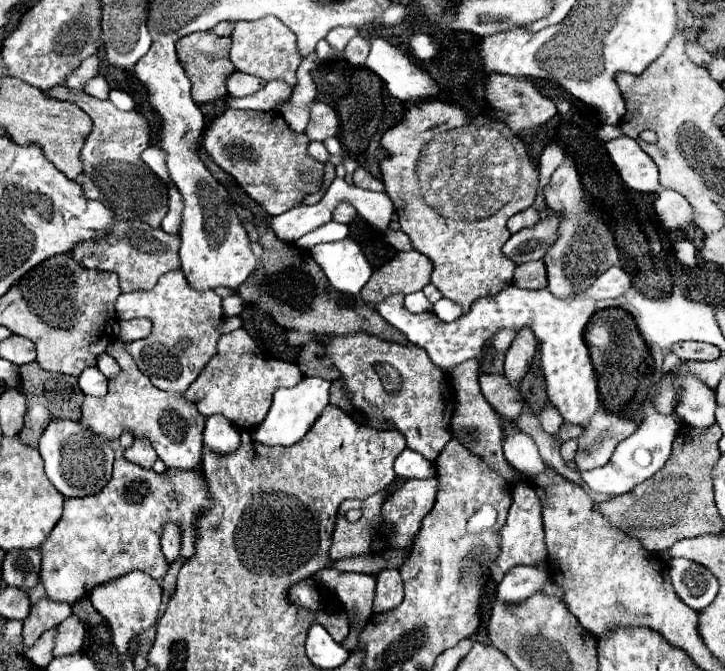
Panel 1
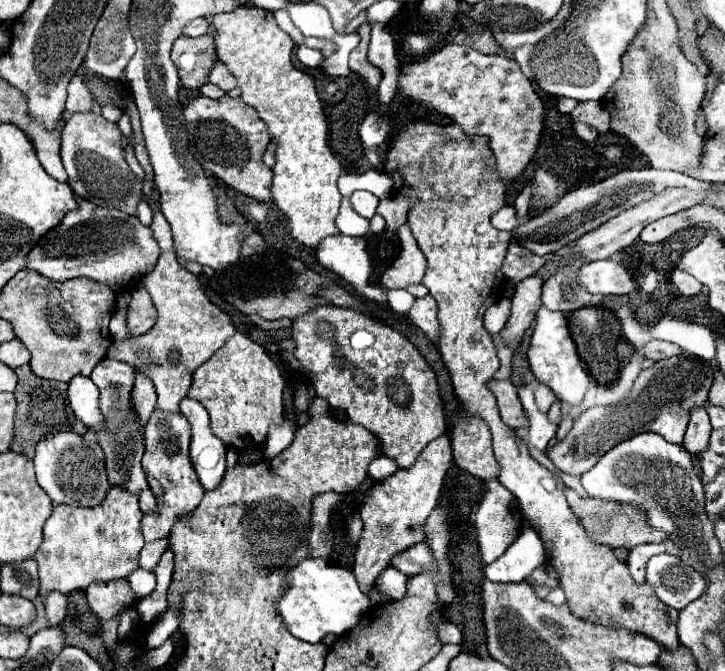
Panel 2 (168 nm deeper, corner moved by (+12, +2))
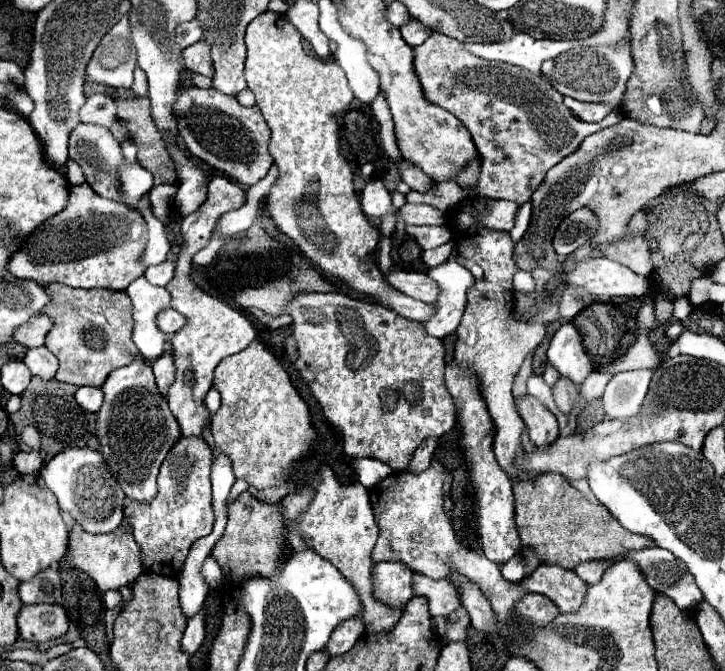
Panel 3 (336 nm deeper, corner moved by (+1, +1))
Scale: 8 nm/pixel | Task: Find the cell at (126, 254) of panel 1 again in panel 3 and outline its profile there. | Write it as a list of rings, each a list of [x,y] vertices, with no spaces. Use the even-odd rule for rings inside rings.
[[[79,184],[79,186],[71,186],[67,208],[57,216],[49,218],[43,226],[39,226],[33,234],[29,234],[23,240],[21,250],[15,252],[9,262],[9,272],[17,278],[35,280],[37,284],[59,282],[71,288],[125,290],[133,280],[137,280],[145,272],[143,264],[139,264],[139,256],[143,256],[145,246],[147,246],[147,222],[137,210],[101,198],[89,188],[89,184]]]

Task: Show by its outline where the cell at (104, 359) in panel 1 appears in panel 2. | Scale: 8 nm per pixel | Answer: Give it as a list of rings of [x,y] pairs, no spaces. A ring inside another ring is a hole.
[[[102,359],[94,367],[90,379],[100,389],[100,413],[104,417],[102,429],[96,431],[96,441],[106,455],[106,473],[108,473],[110,485],[118,485],[118,487],[138,495],[140,509],[144,513],[150,513],[156,509],[156,499],[146,481],[142,465],[140,465],[140,459],[144,455],[144,427],[140,425],[140,421],[134,413],[134,407],[132,407],[134,377],[136,377],[136,367],[132,367],[126,361]]]

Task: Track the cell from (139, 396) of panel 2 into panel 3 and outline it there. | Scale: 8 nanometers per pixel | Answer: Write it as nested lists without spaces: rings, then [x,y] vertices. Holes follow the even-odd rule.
[[[165,352],[163,356],[159,356],[153,362],[153,374],[155,374],[155,382],[157,382],[159,392],[165,396],[167,394],[167,388],[173,382],[173,374],[175,374],[175,366],[173,366],[173,360],[171,360],[171,354],[169,352]]]

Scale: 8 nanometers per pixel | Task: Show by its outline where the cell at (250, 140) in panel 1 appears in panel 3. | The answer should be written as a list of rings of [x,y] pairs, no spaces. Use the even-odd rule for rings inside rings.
[[[215,88],[179,90],[175,112],[179,116],[179,134],[187,150],[213,170],[227,174],[231,180],[253,186],[269,172],[273,158],[267,150],[269,128],[257,106],[241,106],[235,96],[217,92]]]

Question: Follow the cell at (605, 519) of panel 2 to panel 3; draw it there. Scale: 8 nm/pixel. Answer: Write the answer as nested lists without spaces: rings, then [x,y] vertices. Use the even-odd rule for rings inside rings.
[[[541,474],[539,480],[535,482],[515,482],[513,484],[513,494],[515,494],[515,522],[519,530],[519,538],[523,548],[533,546],[545,564],[557,564],[561,568],[575,568],[585,560],[609,560],[609,558],[619,558],[623,552],[629,550],[639,550],[647,546],[647,538],[633,534],[625,530],[603,504],[593,504],[589,502],[579,490],[575,490],[563,476],[559,474]]]

